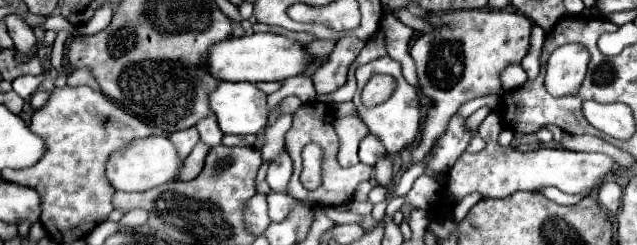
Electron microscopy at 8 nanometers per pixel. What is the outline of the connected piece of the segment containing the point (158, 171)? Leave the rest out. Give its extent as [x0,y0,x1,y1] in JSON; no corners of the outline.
[107,136,183,192]

